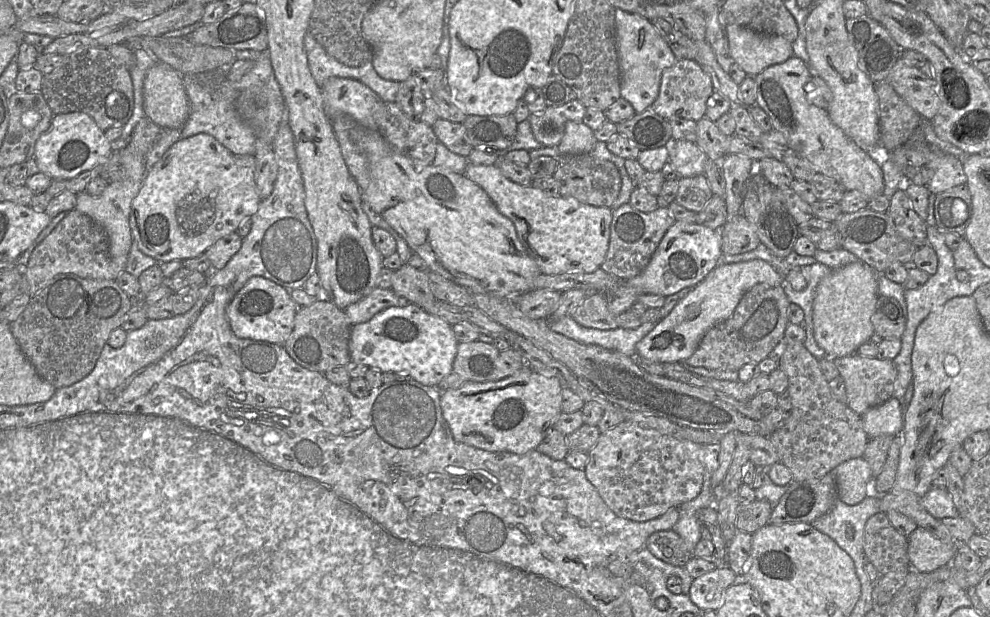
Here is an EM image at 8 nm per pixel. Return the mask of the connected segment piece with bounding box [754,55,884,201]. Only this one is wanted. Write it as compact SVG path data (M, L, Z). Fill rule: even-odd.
M792 55L785 62L774 64L754 76L756 83L756 105L768 114L773 129L781 132L788 140L790 149L805 158L816 173L831 177L839 182L846 191L857 190L869 201L882 195L884 190L880 156L864 150L850 139L830 119L827 109L820 108L807 99L806 85L813 76L809 66L800 58Z

